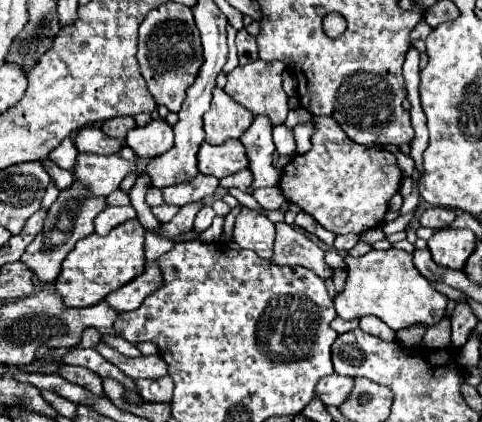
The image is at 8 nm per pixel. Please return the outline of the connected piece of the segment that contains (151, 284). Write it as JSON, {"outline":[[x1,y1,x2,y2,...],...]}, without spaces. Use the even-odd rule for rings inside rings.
{"outline":[[149,261,143,275,127,283,127,287,115,291,115,295,109,295,105,301,111,303,111,307,115,307,117,311,135,311,145,301,145,297,149,297,161,287,159,283,163,285,161,269,157,261]]}

